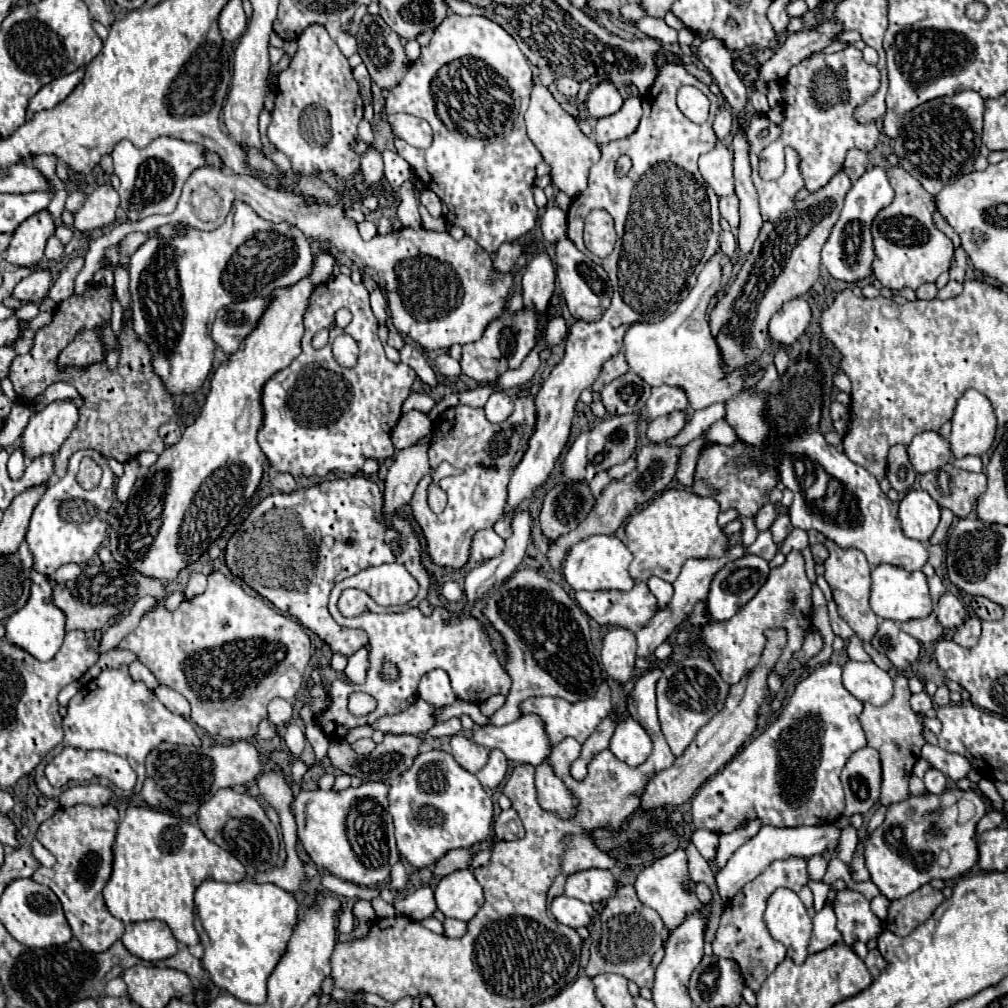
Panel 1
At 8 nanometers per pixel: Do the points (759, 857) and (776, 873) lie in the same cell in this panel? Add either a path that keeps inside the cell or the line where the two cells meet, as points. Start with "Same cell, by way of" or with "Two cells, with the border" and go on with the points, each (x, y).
Two cells, with the border (746, 883), (762, 874), (767, 869), (767, 866), (770, 866), (771, 862), (775, 860), (799, 857)

